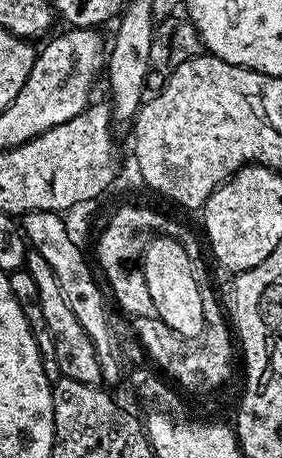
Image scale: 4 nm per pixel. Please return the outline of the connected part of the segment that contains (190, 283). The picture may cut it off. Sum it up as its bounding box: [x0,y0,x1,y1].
[140,237,206,341]

